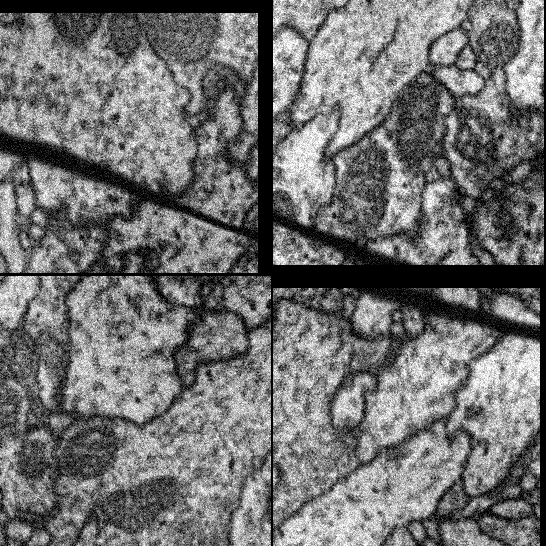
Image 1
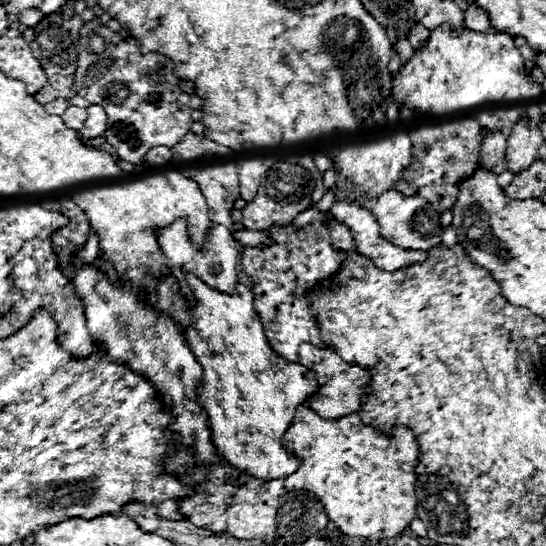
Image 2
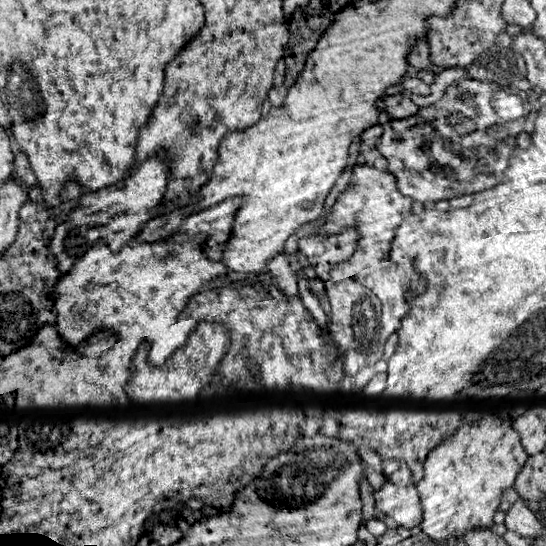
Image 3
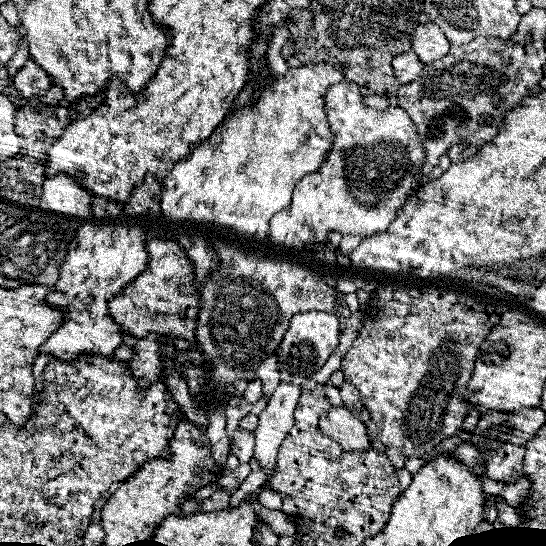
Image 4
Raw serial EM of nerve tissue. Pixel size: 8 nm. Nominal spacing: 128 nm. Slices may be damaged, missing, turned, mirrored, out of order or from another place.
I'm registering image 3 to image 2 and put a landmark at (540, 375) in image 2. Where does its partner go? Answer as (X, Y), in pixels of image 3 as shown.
(166, 511)

